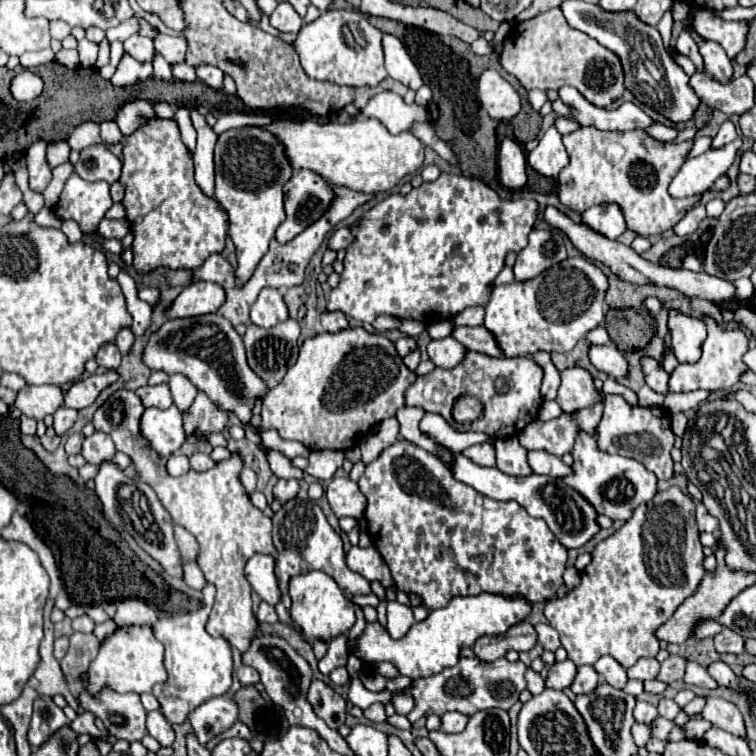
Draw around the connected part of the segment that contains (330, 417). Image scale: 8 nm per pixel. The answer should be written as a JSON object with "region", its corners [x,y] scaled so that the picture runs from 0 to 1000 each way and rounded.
{"region":[[[481,434],[421,442],[402,450],[392,481],[349,526],[344,569],[365,569],[370,579],[399,585],[407,595],[460,595],[476,587],[500,558],[524,550],[524,542],[534,537],[532,521],[548,500],[550,495],[537,487],[521,455],[505,442],[489,442]]]}

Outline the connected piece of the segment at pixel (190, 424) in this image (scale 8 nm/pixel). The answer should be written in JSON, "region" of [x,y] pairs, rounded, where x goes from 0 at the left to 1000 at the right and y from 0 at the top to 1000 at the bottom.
{"region":[[[262,519],[257,534],[243,548],[243,563],[249,577],[254,577],[259,566],[267,571],[294,571],[302,563],[302,548],[288,542],[278,526],[272,526],[272,521]]]}

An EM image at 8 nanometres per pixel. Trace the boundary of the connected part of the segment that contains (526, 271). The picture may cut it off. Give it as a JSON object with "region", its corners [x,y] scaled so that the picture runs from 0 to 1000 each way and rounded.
{"region":[[[706,302],[698,312],[698,325],[685,333],[680,362],[685,373],[704,370],[722,354],[743,347],[749,341],[746,312],[728,304]]]}

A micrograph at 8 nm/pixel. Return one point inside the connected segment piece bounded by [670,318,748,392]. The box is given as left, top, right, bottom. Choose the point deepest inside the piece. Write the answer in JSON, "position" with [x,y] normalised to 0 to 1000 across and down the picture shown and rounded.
{"position":[954,481]}

